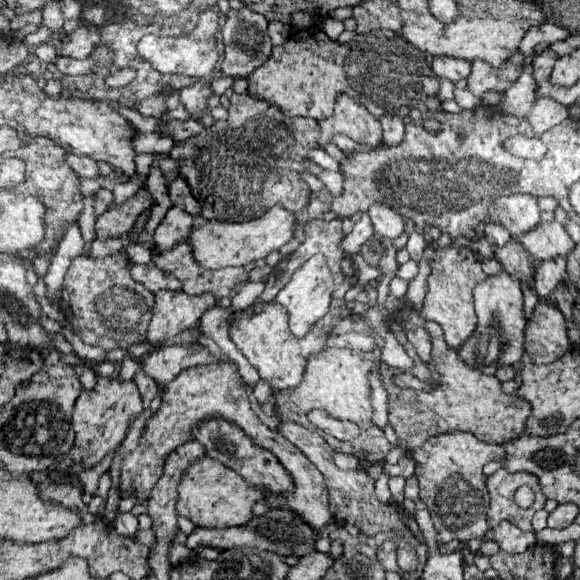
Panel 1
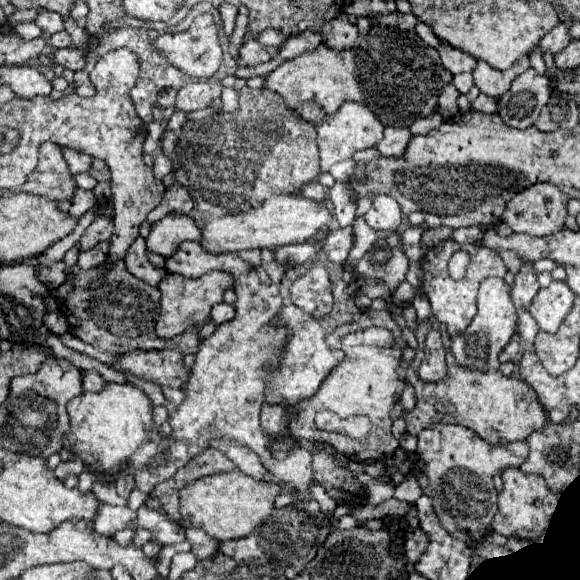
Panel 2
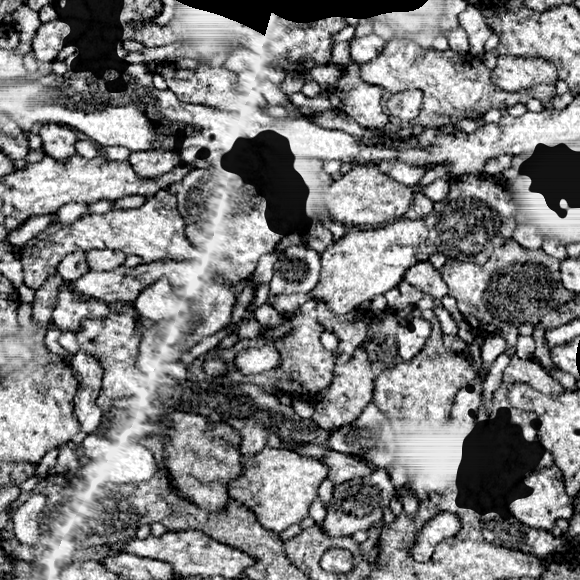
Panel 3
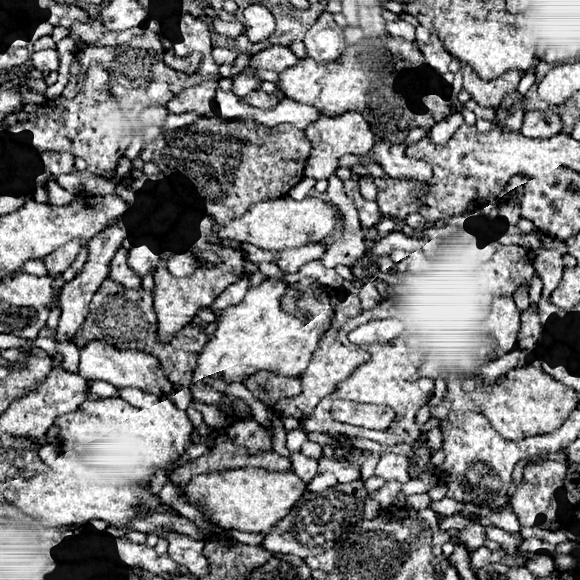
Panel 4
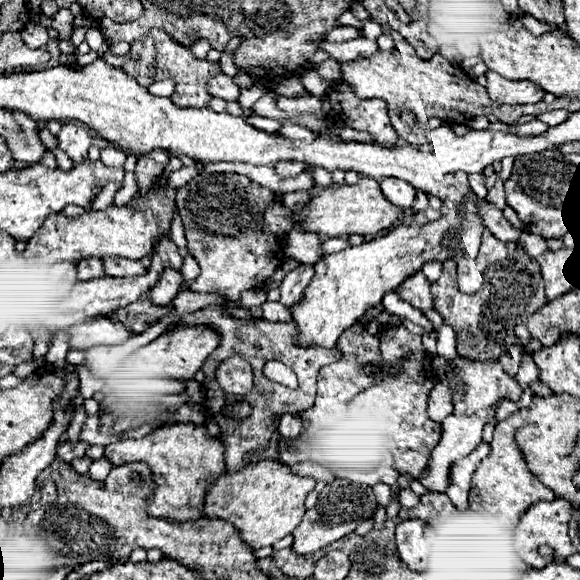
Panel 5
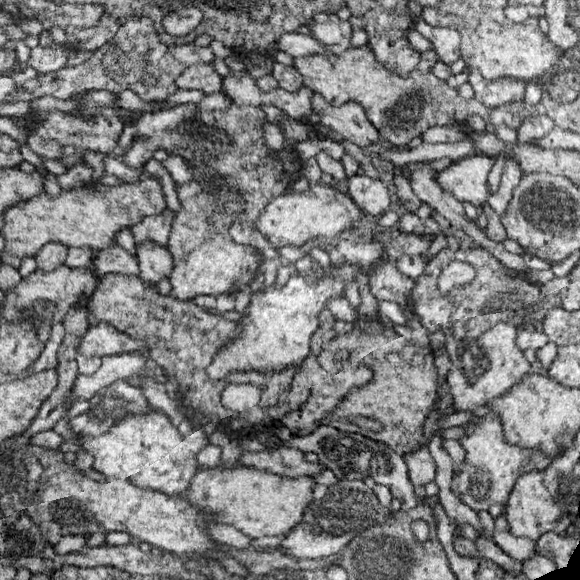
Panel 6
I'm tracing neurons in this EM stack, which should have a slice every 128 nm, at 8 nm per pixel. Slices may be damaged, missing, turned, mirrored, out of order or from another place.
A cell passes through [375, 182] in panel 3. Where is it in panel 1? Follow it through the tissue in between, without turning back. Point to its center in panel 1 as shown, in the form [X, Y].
[219, 246]

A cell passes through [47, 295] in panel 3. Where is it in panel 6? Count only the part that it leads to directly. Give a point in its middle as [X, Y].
[54, 254]

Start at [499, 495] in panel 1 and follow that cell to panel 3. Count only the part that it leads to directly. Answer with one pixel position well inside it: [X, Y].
[539, 501]

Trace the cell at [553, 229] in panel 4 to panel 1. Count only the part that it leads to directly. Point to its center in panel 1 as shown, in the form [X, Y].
[518, 213]

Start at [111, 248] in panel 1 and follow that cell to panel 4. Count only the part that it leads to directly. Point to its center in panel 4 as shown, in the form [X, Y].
[75, 268]

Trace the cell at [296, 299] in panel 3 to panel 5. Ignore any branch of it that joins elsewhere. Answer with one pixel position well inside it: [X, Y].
[272, 312]

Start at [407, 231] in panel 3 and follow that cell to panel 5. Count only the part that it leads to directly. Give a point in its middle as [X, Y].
[344, 287]

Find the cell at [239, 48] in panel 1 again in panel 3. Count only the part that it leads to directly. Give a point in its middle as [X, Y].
[365, 49]

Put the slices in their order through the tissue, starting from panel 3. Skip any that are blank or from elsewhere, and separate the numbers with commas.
3, 5, 6, 4, 2, 1

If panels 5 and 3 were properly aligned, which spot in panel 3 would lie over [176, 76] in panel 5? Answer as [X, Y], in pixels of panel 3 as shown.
[184, 80]

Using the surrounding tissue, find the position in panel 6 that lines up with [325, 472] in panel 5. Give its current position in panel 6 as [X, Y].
[336, 472]

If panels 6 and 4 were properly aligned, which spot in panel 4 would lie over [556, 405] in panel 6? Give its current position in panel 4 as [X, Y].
[560, 402]

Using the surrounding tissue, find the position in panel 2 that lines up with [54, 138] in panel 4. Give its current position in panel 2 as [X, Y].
[68, 131]

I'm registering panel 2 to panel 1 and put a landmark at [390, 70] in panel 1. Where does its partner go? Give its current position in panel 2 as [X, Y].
[397, 70]

